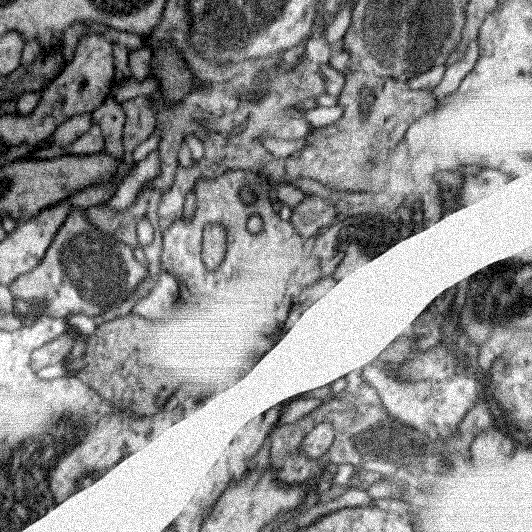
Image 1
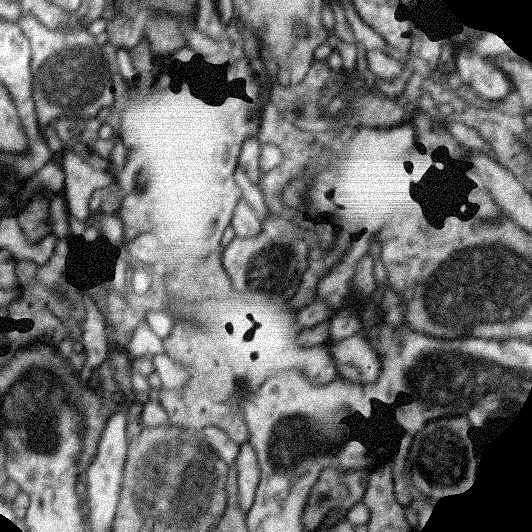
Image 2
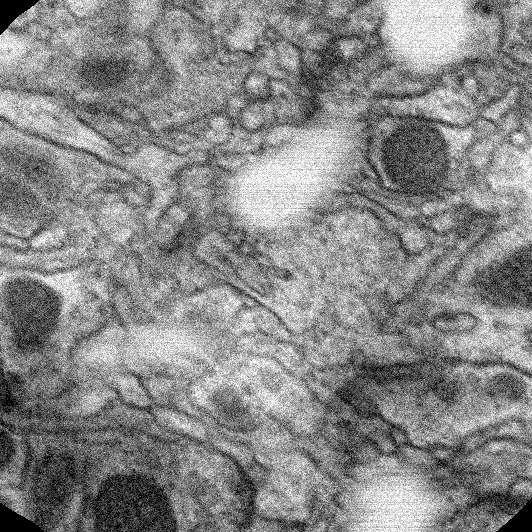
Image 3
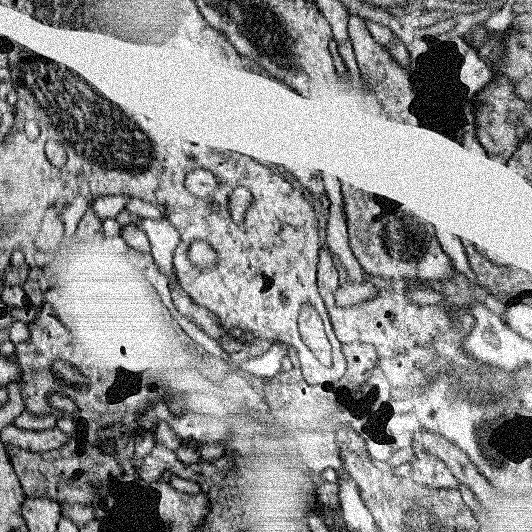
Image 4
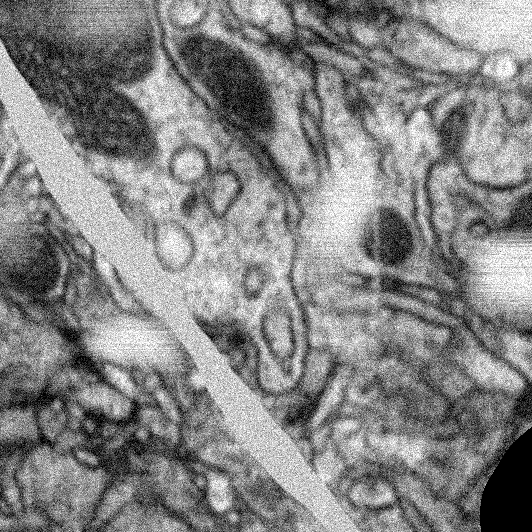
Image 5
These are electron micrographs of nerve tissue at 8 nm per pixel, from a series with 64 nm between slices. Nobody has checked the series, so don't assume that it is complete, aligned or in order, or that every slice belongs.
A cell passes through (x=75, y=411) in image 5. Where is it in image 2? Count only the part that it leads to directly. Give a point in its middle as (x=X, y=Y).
(x=58, y=220)

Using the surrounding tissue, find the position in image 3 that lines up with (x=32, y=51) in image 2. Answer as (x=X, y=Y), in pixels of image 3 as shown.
(x=453, y=126)

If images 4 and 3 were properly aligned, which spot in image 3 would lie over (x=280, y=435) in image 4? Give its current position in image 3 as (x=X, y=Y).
(x=194, y=150)

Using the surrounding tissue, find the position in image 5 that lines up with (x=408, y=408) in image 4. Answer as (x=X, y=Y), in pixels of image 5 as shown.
(x=358, y=427)

